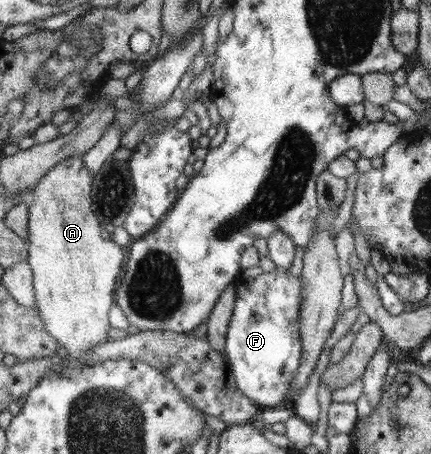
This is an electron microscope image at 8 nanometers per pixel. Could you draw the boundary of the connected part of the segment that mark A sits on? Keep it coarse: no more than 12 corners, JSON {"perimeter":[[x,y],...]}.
{"perimeter":[[79,156],[33,188],[44,328],[84,367],[108,342],[124,250]]}

